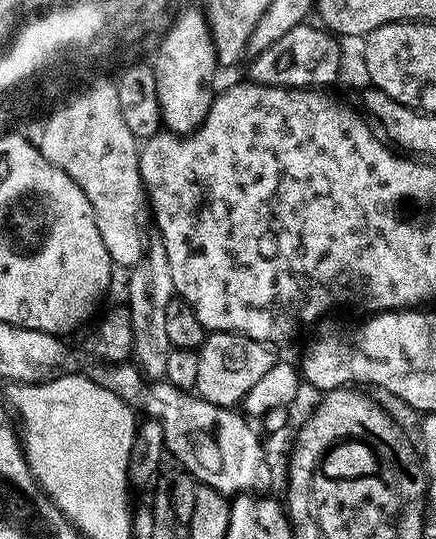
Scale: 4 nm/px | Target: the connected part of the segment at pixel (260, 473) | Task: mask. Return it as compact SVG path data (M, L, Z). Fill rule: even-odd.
M94 362L91 365L88 369L90 379L104 386L104 390L112 390L112 394L119 396L125 404L138 410L143 408L147 417L160 422L167 453L171 457L174 455L199 485L221 492L227 498L267 491L270 464L266 461L261 438L250 425L253 423L241 411L218 408L193 391L167 382L151 383L133 362Z

